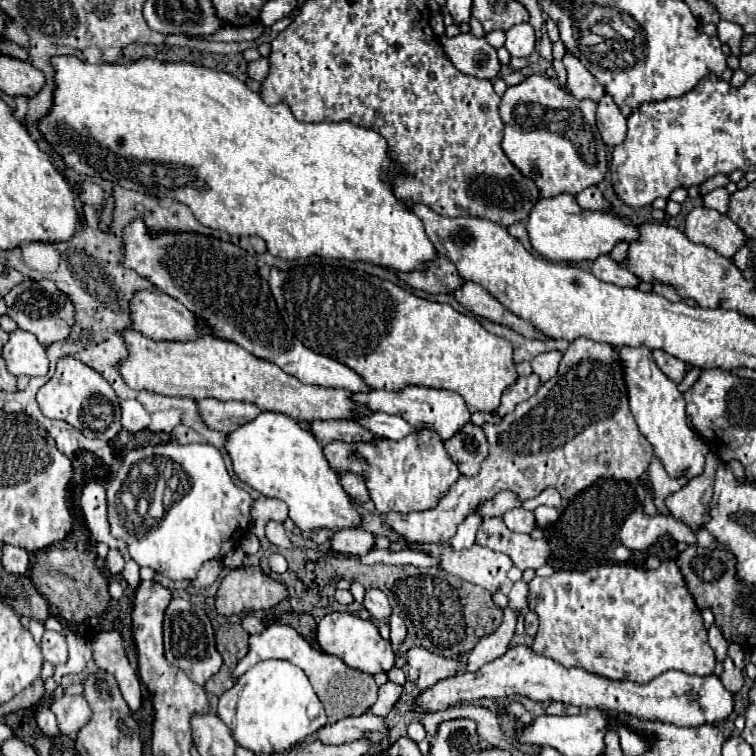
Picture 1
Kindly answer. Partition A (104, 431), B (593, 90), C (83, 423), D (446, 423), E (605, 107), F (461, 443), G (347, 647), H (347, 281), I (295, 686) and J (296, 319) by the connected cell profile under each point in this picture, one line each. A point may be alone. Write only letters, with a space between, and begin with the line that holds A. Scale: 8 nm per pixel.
A C
B
D
E
F
G
H J
I

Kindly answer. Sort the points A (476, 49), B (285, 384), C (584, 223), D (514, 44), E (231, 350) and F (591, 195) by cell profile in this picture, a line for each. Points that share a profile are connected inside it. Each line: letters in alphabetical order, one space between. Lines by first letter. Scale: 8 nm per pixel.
A
B E
C
D
F

